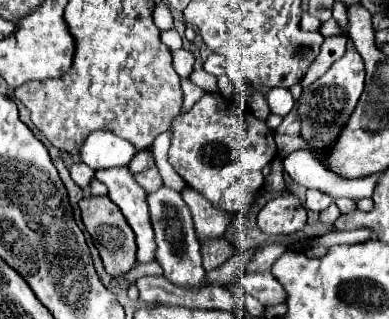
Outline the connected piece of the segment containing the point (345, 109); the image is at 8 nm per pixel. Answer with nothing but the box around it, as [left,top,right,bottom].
[298,51,364,153]

